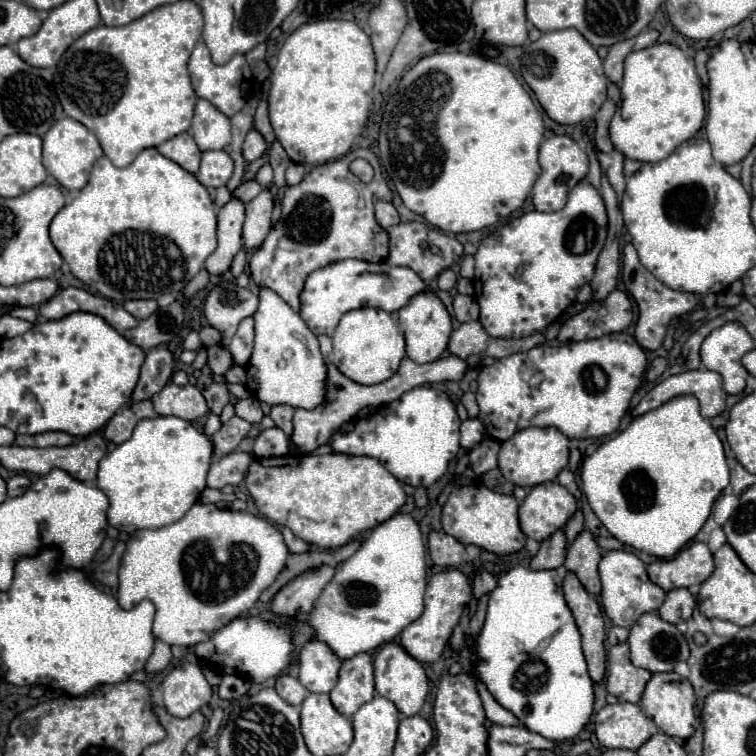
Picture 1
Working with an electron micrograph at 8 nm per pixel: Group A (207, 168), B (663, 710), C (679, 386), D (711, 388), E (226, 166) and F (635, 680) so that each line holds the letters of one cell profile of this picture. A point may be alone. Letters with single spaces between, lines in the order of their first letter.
A E
B
C D
F

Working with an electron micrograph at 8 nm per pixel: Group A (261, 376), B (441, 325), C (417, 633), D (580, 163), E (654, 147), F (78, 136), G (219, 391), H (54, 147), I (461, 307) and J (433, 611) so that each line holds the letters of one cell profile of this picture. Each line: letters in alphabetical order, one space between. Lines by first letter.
A
B
C J
D
E
F H
G
I

